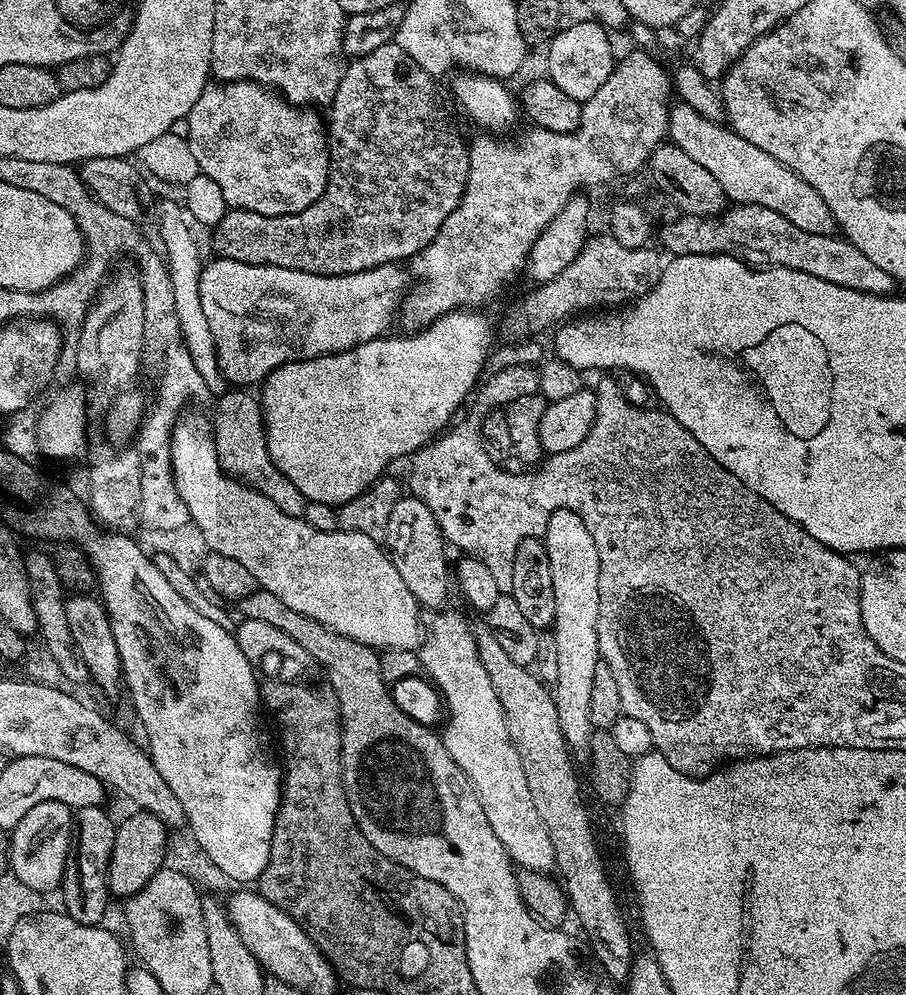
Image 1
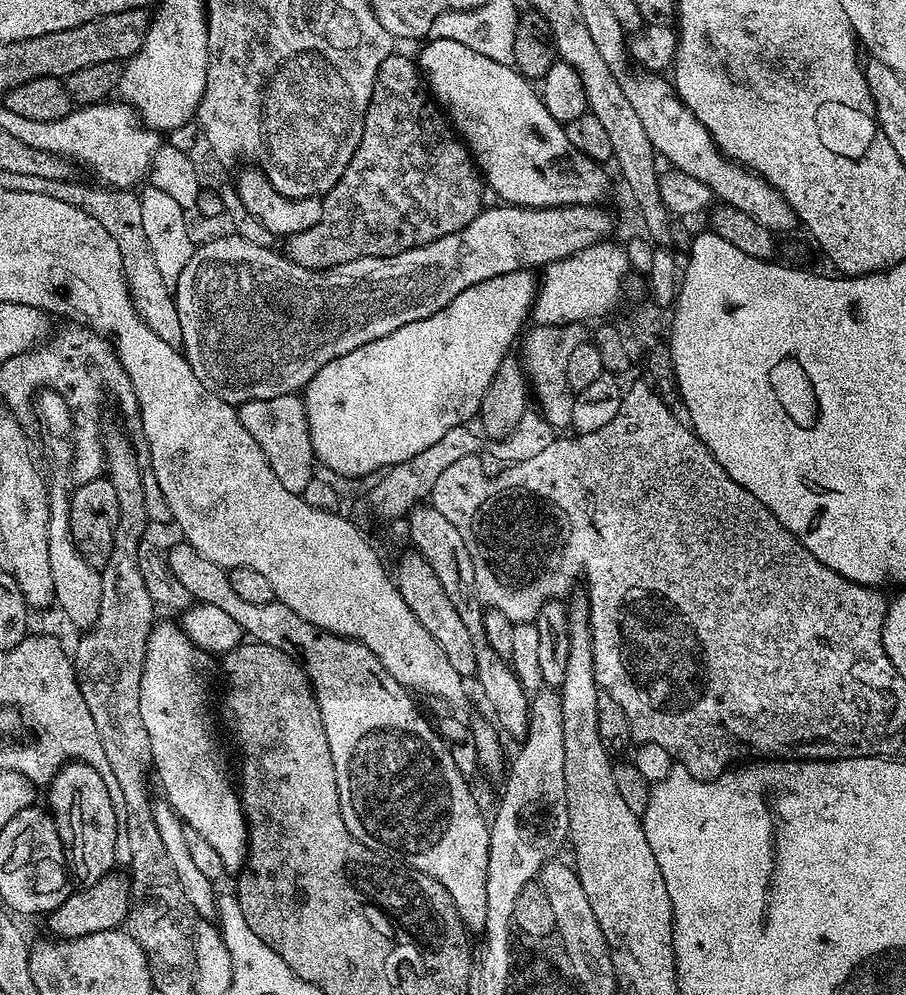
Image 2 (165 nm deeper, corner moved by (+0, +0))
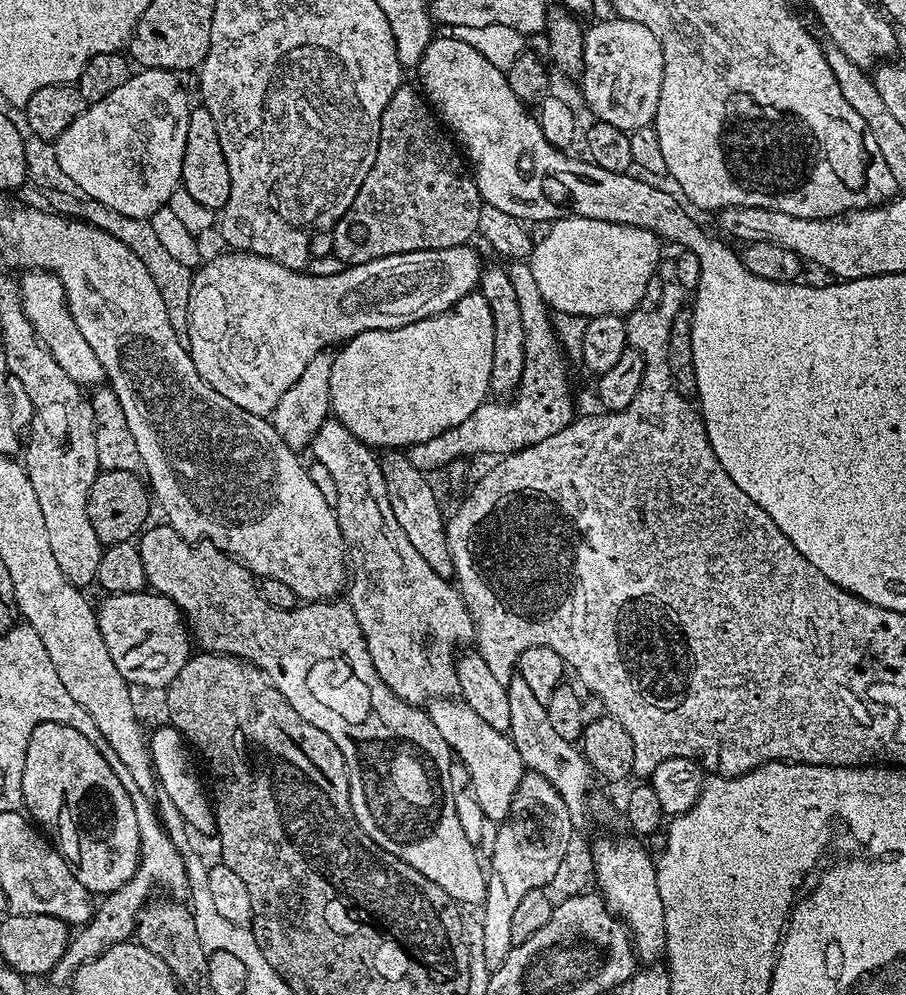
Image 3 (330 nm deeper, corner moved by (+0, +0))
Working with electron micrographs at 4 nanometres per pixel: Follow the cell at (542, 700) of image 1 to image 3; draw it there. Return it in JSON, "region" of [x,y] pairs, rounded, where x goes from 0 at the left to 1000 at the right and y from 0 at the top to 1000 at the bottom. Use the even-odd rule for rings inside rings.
{"region":[[[428,452],[418,459],[422,480],[426,484],[426,492],[430,501],[430,513],[435,513],[435,521],[439,521],[439,529],[448,533],[448,541],[453,541],[457,553],[466,557],[475,571],[490,583],[499,583],[503,570],[497,557],[492,515],[486,512],[486,503],[477,491],[474,479],[457,464],[453,464],[449,453]]]}

